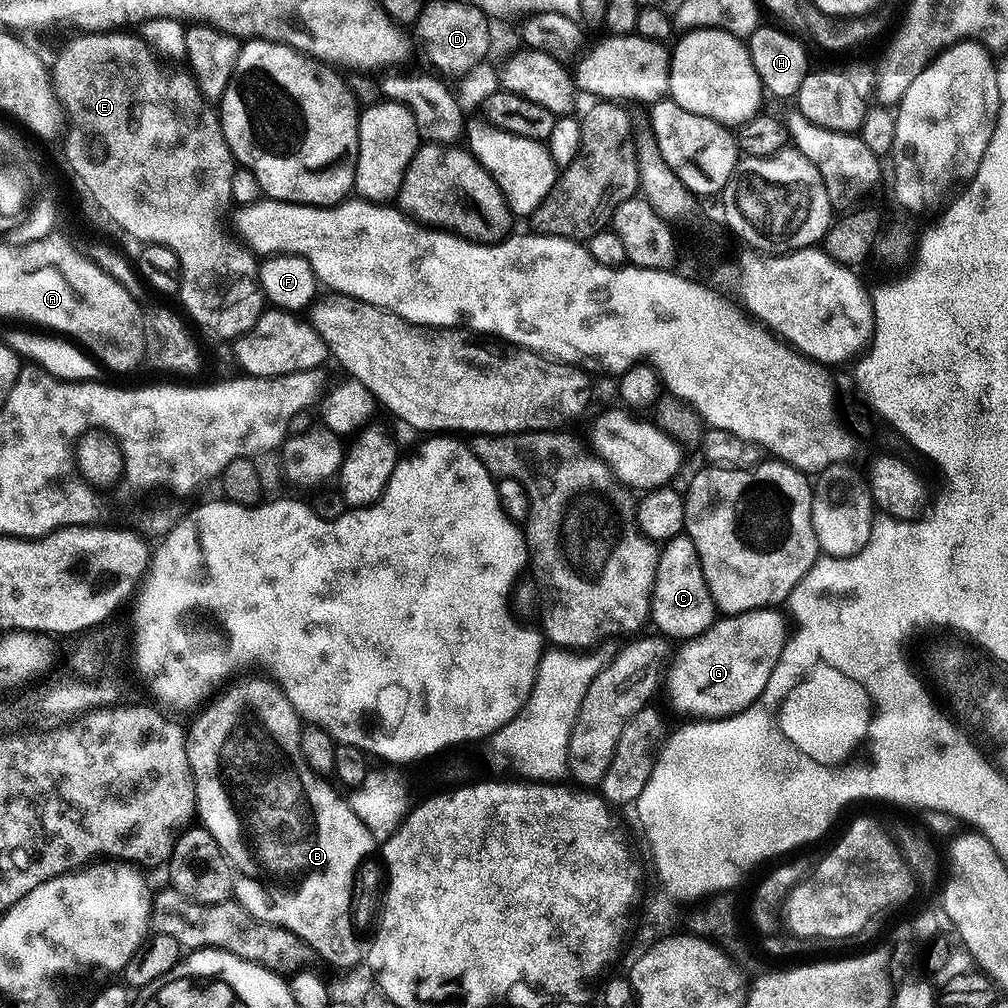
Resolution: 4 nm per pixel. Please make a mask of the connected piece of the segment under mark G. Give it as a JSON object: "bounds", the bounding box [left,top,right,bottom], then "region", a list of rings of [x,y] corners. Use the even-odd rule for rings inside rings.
{"bounds":[666,608,790,718],"region":[[[759,608],[737,616],[721,615],[701,636],[687,641],[674,668],[666,674],[666,688],[668,684],[679,710],[688,718],[730,718],[755,702],[766,690],[766,682],[770,682],[770,674],[774,674],[774,666],[778,666],[790,637],[790,624],[788,628],[785,613],[781,612],[776,608]]]}

